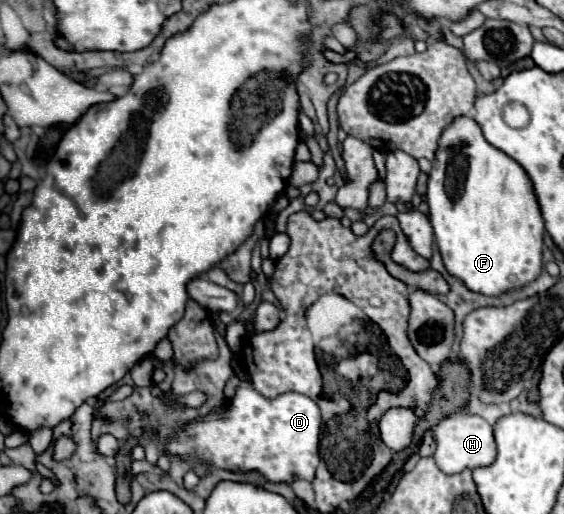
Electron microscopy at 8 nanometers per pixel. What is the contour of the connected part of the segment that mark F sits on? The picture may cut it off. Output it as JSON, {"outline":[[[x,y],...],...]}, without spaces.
{"outline":[[[460,115],[442,131],[430,169],[426,203],[430,207],[430,223],[444,265],[448,273],[462,279],[468,289],[484,295],[502,295],[538,277],[542,269],[544,219],[532,181],[520,163],[484,139],[480,125],[472,117]]]}

